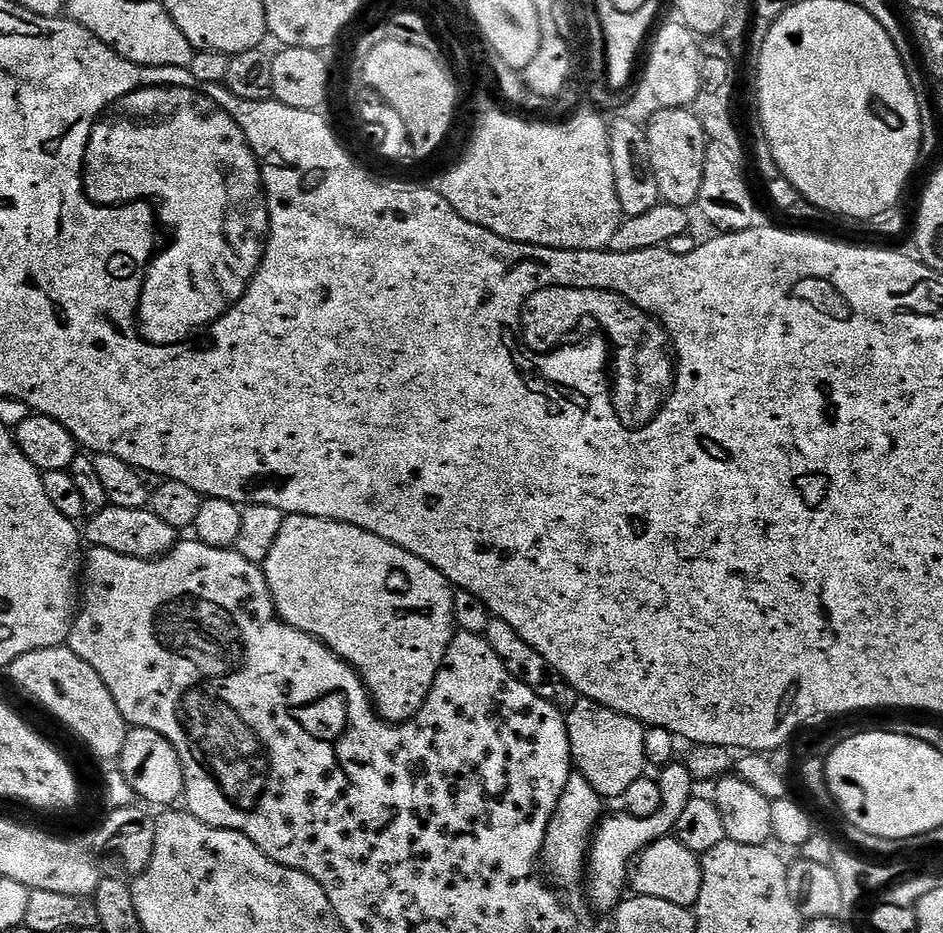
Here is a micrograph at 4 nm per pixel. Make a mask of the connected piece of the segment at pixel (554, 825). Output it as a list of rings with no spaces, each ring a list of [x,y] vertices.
[[[573,774],[569,776],[566,790],[562,790],[562,798],[558,798],[558,806],[554,806],[554,814],[546,826],[542,864],[546,872],[548,867],[551,883],[566,896],[568,892],[569,901],[580,900],[583,896],[585,899],[588,853],[592,850],[592,837],[606,815],[604,804],[605,797],[600,796],[586,778]]]

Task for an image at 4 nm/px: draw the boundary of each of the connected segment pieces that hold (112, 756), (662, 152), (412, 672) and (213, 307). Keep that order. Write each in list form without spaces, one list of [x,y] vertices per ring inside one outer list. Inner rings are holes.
[[[66,646],[43,648],[30,654],[22,654],[10,666],[12,680],[20,688],[25,688],[42,707],[53,712],[68,728],[73,728],[92,747],[96,756],[115,761],[119,757],[128,728],[124,716],[118,710],[106,682],[98,678],[94,666],[82,662]]]
[[[660,108],[653,114],[652,121],[647,121],[646,131],[648,134],[648,141],[650,142],[650,162],[654,166],[654,178],[658,178],[658,190],[660,191],[661,201],[666,204],[673,204],[685,210],[691,209],[691,204],[693,207],[700,199],[700,191],[702,190],[702,170],[706,162],[706,150],[710,143],[708,135],[702,130],[702,122],[698,122],[695,111],[686,108]]]
[[[291,514],[285,515],[282,530],[274,541],[274,547],[270,549],[270,554],[264,560],[262,567],[272,601],[276,603],[277,616],[285,624],[294,626],[294,630],[302,630],[306,634],[318,638],[334,655],[346,661],[364,681],[364,686],[372,698],[380,719],[387,720],[389,724],[404,724],[407,720],[413,720],[418,714],[418,710],[422,710],[422,706],[434,686],[434,678],[446,658],[456,628],[454,602],[452,601],[454,588],[449,584],[447,578],[438,570],[434,570],[434,566],[430,566],[430,562],[422,562],[422,558],[410,554],[410,550],[402,550],[402,546],[394,546],[394,542],[386,542],[386,538],[378,538],[378,534],[370,534],[358,526],[343,524],[337,520]]]
[[[156,84],[152,88],[140,88],[136,92],[126,93],[96,121],[88,133],[88,149],[82,161],[84,193],[94,202],[116,198],[116,190],[124,190],[120,174],[126,174],[126,190],[138,190],[142,194],[144,188],[144,194],[147,196],[160,196],[160,200],[164,200],[164,217],[168,224],[175,226],[178,233],[176,260],[161,258],[152,268],[152,276],[148,276],[148,293],[138,306],[138,331],[149,344],[183,344],[191,341],[195,332],[203,333],[215,320],[221,320],[228,310],[244,297],[254,274],[260,268],[260,263],[264,261],[270,214],[268,199],[264,197],[260,164],[256,161],[256,155],[252,153],[252,147],[246,142],[246,134],[242,134],[242,126],[238,126],[238,122],[234,122],[229,112],[222,110],[222,106],[218,106],[218,102],[214,102],[203,90],[196,86],[183,88],[180,84]]]

